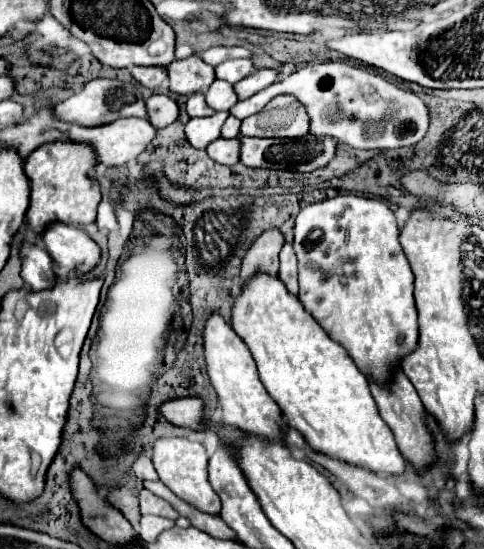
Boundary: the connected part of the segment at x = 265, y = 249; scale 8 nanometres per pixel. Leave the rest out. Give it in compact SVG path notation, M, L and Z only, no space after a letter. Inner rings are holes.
M272 229L262 233L254 245L248 249L244 261L242 261L242 283L248 281L246 277L252 277L252 273L272 273L278 275L278 253L284 245L282 233Z

